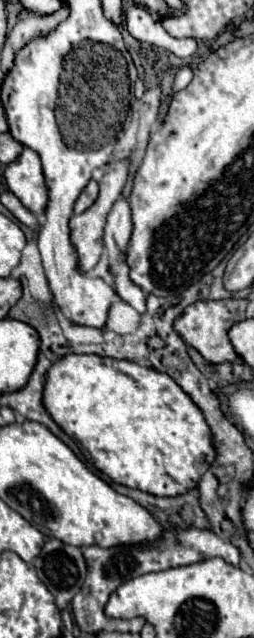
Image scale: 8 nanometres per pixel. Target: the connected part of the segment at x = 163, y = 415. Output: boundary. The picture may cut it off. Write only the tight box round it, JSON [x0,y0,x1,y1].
[42,355,214,497]

